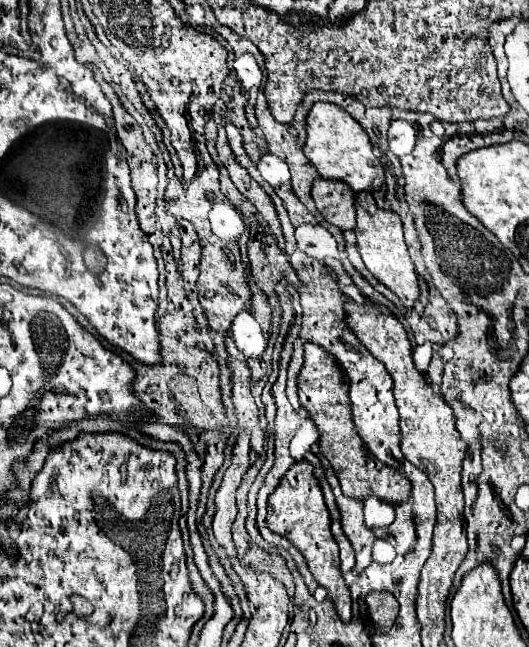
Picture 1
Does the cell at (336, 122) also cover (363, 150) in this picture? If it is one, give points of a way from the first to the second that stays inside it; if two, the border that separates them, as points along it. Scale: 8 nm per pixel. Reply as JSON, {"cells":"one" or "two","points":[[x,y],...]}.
{"cells":"one","points":[[351,139]]}

